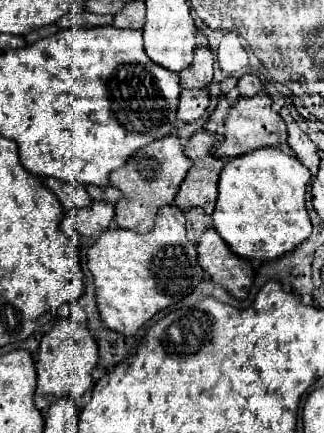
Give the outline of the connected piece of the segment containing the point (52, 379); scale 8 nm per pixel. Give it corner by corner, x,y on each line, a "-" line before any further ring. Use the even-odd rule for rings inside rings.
57,317
51,331
43,335
37,351
37,389
35,389
35,405
39,411
45,411
53,401
63,395
73,397
77,401
85,395
91,385
91,371
97,365
97,343
91,337
85,325
75,323
69,317

